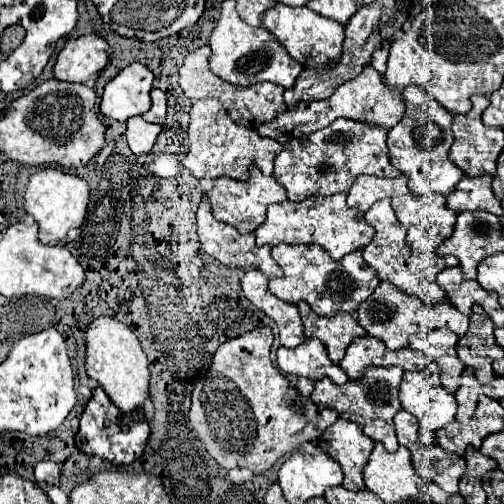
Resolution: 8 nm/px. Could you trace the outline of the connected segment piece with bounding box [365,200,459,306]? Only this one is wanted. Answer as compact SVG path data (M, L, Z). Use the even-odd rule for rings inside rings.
M389 200L373 204L373 208L365 214L365 220L375 228L373 240L365 246L365 260L369 262L369 266L377 270L381 280L395 284L399 290L407 294L419 296L427 306L433 306L441 298L445 298L445 290L437 284L437 274L443 268L457 266L459 264L457 258L437 256L437 254L413 254L413 250L409 250L409 244L405 242L405 228L401 226L401 222L397 222L397 214L391 208Z

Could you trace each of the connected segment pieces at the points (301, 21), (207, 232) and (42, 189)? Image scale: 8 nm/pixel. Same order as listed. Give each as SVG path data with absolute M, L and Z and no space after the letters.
M277 2L273 8L265 12L263 28L267 28L275 38L289 50L289 54L301 62L303 66L325 66L325 62L337 60L341 56L341 44L345 38L345 26L333 22L329 18L319 16L317 12L309 10L307 6L285 6Z
M203 198L199 212L197 212L197 234L201 240L201 246L207 254L211 254L213 258L217 258L221 264L231 266L231 268L245 268L245 266L257 266L259 270L263 270L263 274L267 276L281 276L281 268L279 264L273 260L271 256L271 246L257 246L255 244L255 234L239 234L237 228L215 220L213 210L209 206L209 200Z
M57 166L41 168L35 172L25 190L25 212L29 212L39 224L39 240L43 244L55 244L67 236L71 228L79 228L85 222L89 208L89 184L81 176L63 172Z

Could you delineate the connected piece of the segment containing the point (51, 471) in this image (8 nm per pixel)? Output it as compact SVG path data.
M39 462L35 466L35 480L39 484L43 484L47 480L47 476L53 476L53 478L59 478L61 476L61 470L55 462Z

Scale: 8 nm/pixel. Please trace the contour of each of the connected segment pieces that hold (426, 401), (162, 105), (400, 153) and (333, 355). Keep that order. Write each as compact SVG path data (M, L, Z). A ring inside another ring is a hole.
M429 362L429 366L425 370L419 370L419 372L405 372L403 382L401 382L401 390L399 390L399 398L401 398L403 408L419 420L419 440L425 446L435 444L437 430L447 426L449 422L453 422L455 410L457 410L455 396L449 394L439 382L439 372L441 370L439 370L437 362Z
M153 88L151 90L151 98L153 98L153 106L149 108L149 112L141 114L147 122L155 122L155 124L163 124L165 116L167 116L167 98L161 90Z
M421 86L403 88L401 96L405 98L405 114L397 126L389 130L389 156L395 168L409 176L409 190L413 194L451 194L455 184L463 178L461 170L449 162L449 148L453 144L453 114L445 110L439 102L433 102Z
M299 302L297 306L301 310L305 336L319 338L327 346L329 358L335 364L345 356L345 348L351 344L351 340L355 336L365 334L363 326L357 322L357 318L353 314L337 312L333 318L325 318L325 316L313 314L313 310L309 308L307 302Z

